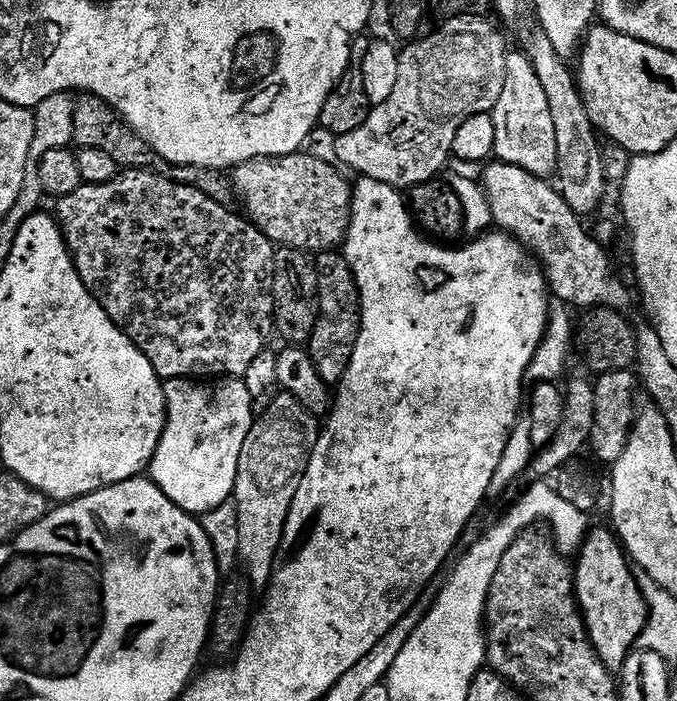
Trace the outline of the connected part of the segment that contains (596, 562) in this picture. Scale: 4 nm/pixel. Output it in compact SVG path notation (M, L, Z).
M595 527L585 538L577 555L573 573L573 589L577 607L584 622L588 625L589 635L602 634L616 639L616 646L627 651L633 647L644 631L648 615L648 604L630 572L627 555L611 529Z

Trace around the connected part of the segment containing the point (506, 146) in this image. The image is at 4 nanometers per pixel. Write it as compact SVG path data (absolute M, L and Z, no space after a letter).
M509 51L505 55L502 94L498 94L491 116L494 122L494 156L499 163L513 164L541 178L555 173L558 145L550 105L535 68L523 51Z

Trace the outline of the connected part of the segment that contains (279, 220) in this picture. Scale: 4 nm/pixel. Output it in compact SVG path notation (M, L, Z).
M306 153L252 159L233 169L230 182L249 221L271 242L320 254L337 249L347 235L351 185L326 161Z

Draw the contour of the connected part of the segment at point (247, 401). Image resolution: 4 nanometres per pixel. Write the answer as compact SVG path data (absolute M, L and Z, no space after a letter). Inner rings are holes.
M181 378L178 380L164 380L162 384L162 403L166 409L166 419L164 421L164 432L160 436L160 441L156 447L156 452L152 456L150 465L150 478L161 488L166 494L166 498L170 498L184 512L193 514L207 514L219 508L223 504L229 503L233 490L236 488L236 475L238 474L238 458L242 454L242 446L246 442L246 434L250 434L252 422L254 419L254 411L252 405L254 399L247 392L243 379L240 378L220 378L215 382L197 382L192 378Z

